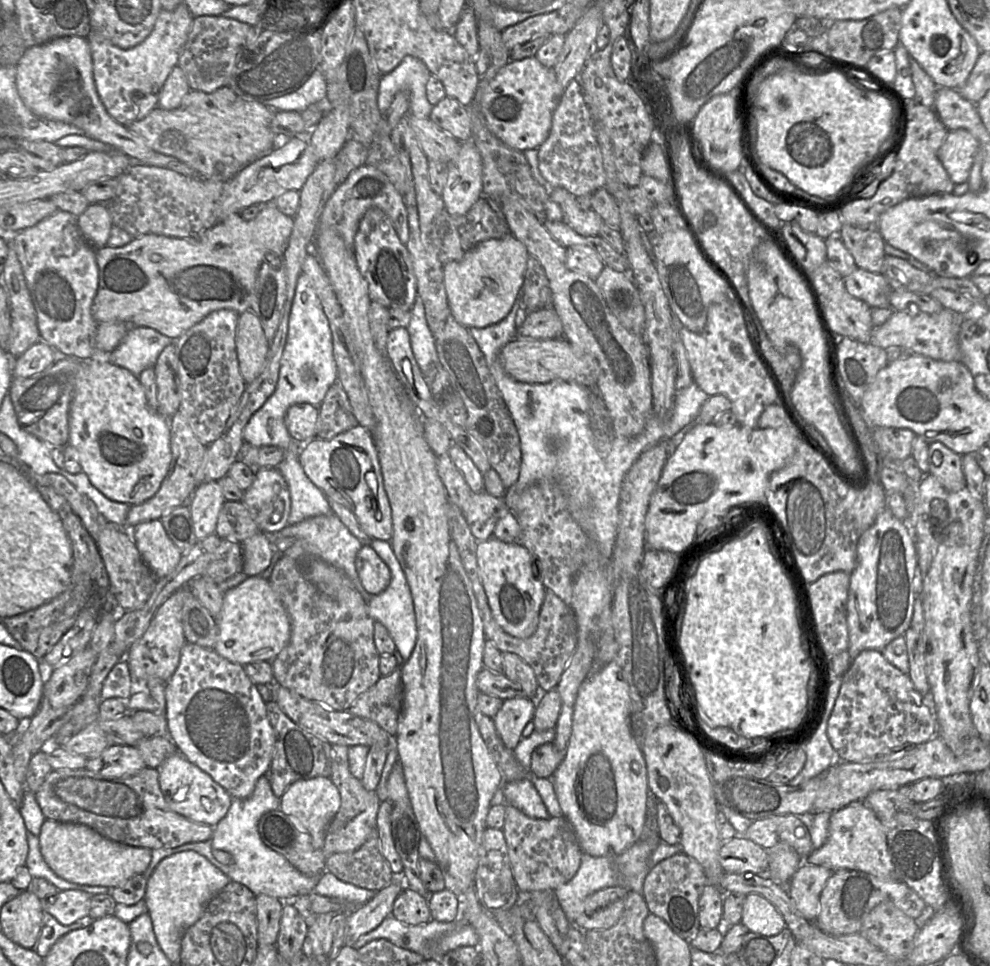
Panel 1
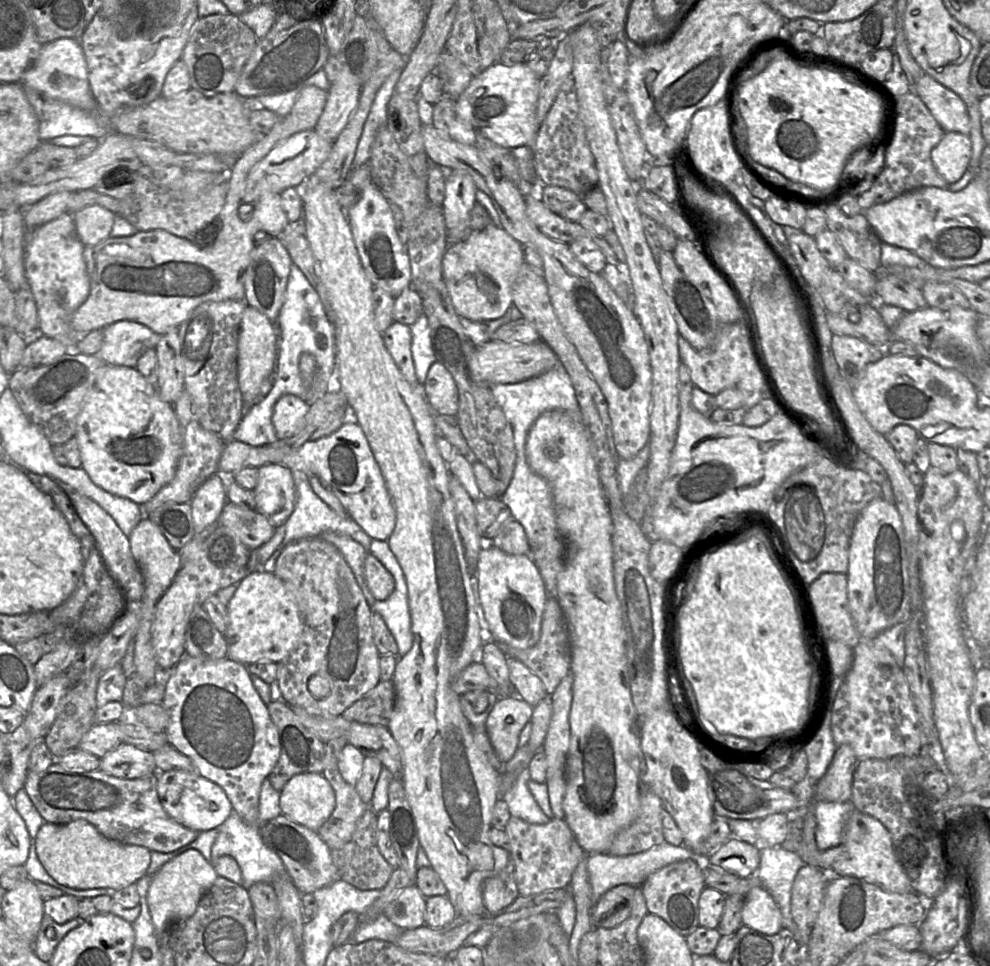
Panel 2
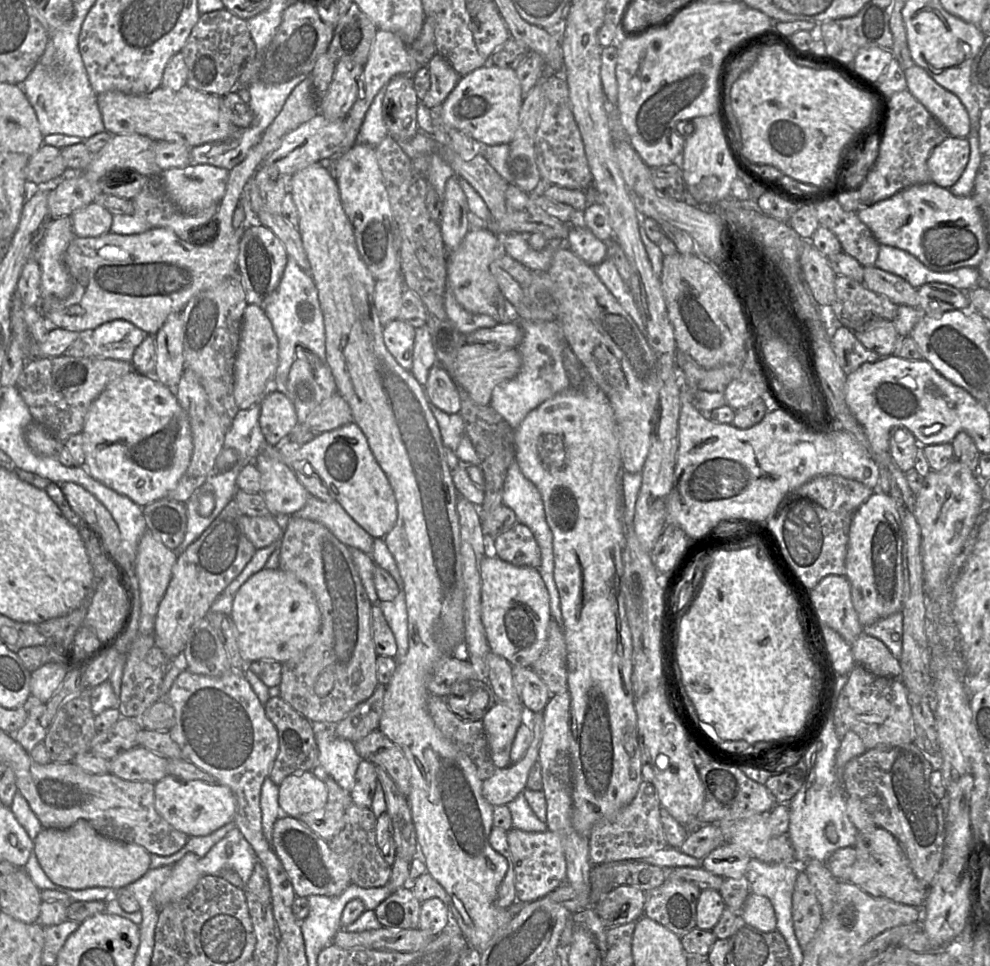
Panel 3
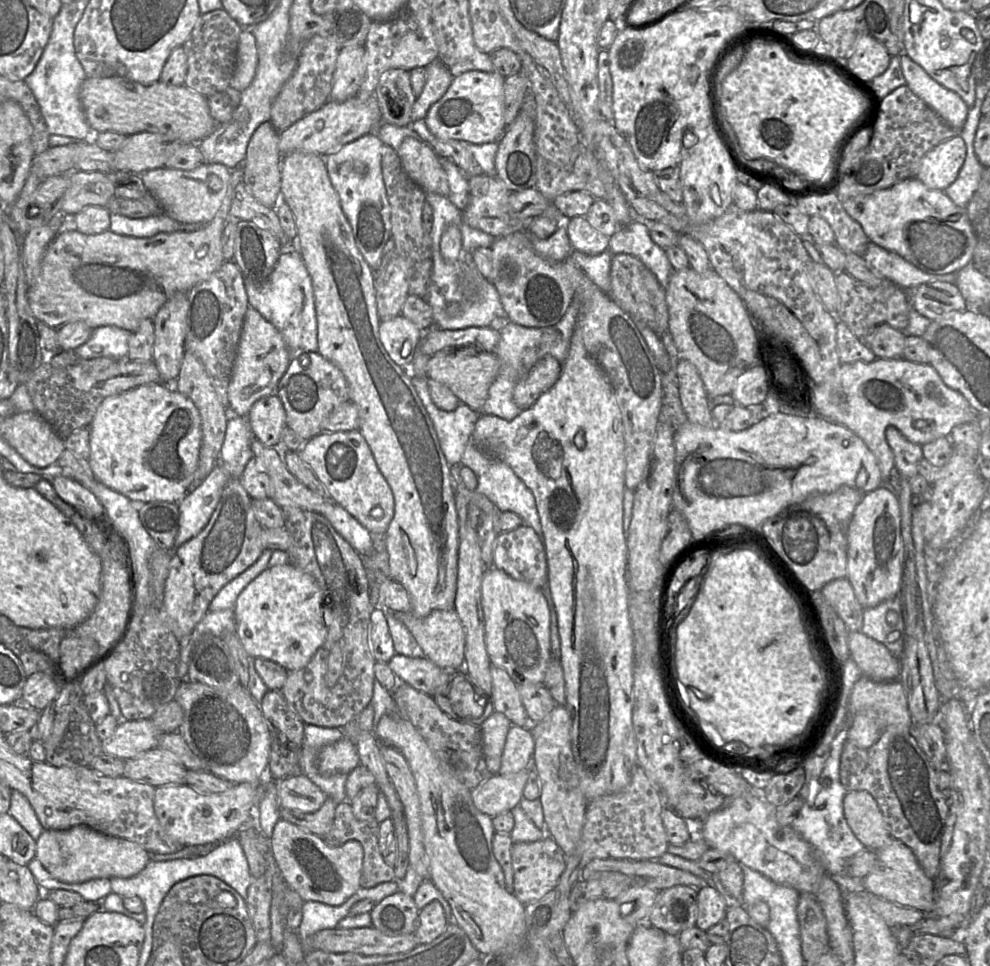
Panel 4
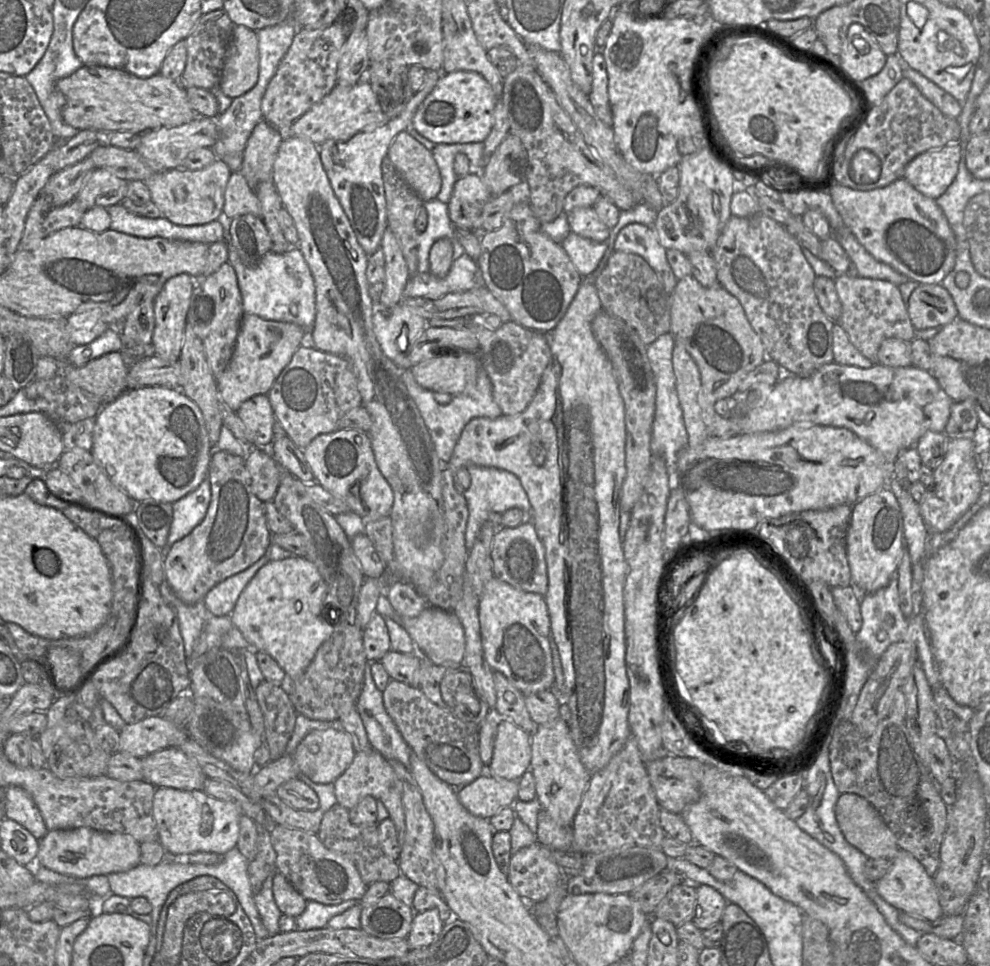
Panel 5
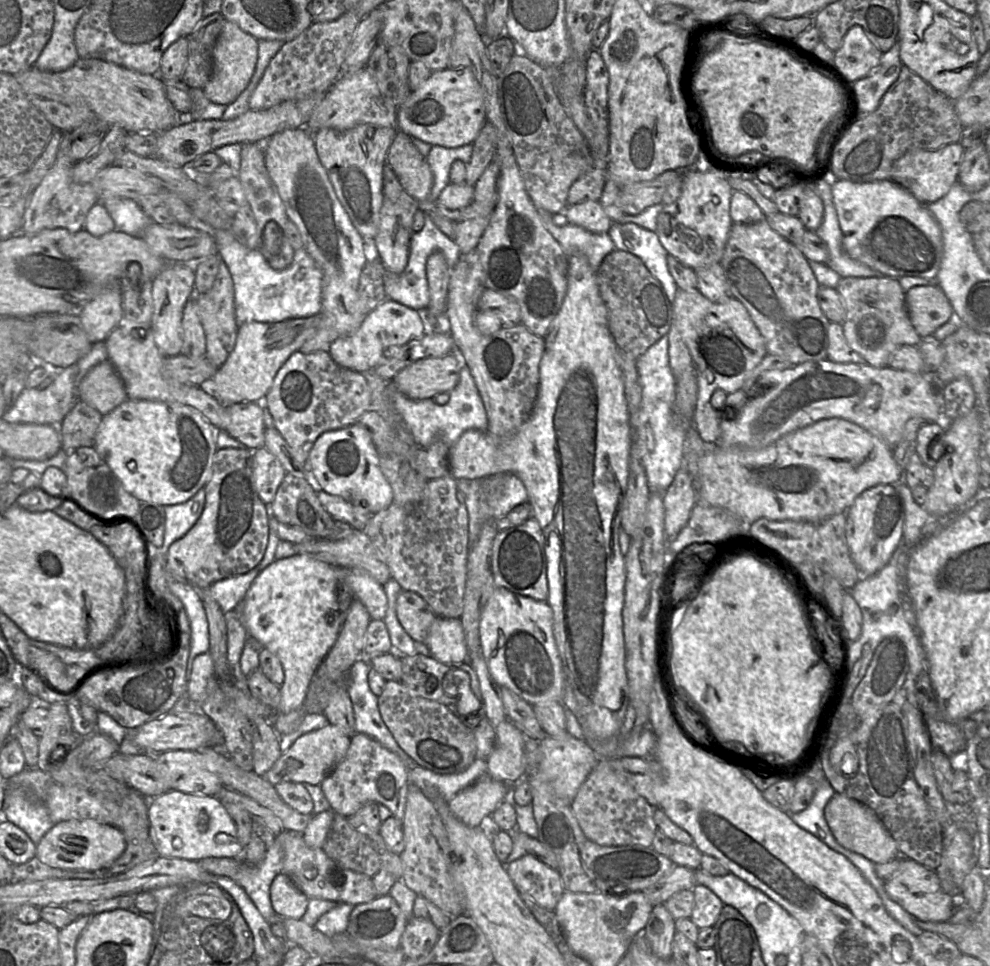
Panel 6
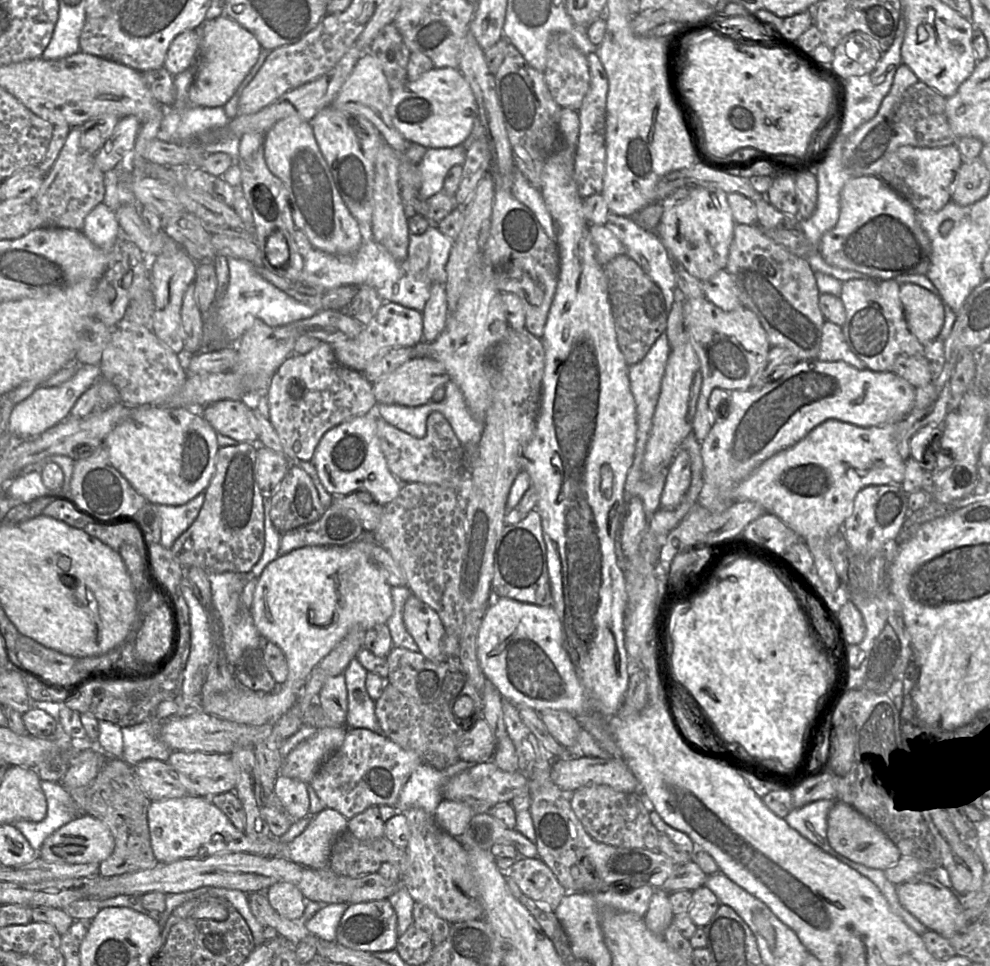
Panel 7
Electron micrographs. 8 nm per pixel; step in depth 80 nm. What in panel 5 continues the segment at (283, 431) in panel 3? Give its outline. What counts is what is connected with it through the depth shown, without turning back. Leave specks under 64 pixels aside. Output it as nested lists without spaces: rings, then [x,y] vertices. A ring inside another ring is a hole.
[[[266,394],[256,395],[241,404],[236,411],[245,426],[246,443],[254,448],[268,448],[274,441],[275,415]]]

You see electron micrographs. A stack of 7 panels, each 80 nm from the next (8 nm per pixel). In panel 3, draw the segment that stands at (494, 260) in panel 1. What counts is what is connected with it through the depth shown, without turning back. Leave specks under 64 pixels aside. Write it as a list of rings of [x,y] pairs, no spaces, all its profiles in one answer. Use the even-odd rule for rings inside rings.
[[[489,228],[470,229],[457,249],[449,251],[447,277],[457,302],[467,311],[498,317],[505,313],[505,298],[489,270],[490,263],[506,254],[499,238]]]

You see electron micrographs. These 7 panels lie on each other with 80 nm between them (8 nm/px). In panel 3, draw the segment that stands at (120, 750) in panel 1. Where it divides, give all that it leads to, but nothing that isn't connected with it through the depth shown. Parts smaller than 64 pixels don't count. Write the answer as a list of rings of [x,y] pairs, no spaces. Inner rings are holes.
[[[136,746],[110,759],[109,773],[129,781],[156,784],[168,775],[168,759]]]

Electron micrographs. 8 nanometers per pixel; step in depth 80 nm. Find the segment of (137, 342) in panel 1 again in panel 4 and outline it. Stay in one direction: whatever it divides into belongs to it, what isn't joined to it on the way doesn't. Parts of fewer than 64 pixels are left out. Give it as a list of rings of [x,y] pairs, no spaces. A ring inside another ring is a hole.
[[[99,326],[92,330],[90,338],[74,349],[82,359],[109,357],[112,359],[128,358],[128,339],[131,331],[117,326]]]

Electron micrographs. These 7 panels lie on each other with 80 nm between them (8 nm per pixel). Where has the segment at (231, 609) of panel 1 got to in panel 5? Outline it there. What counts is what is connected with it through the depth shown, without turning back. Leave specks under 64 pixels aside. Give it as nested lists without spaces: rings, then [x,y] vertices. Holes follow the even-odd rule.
[[[305,557],[271,560],[247,584],[230,617],[248,644],[256,652],[269,654],[285,671],[287,681],[293,681],[333,633],[333,625],[324,617],[326,592],[327,585],[317,567]]]

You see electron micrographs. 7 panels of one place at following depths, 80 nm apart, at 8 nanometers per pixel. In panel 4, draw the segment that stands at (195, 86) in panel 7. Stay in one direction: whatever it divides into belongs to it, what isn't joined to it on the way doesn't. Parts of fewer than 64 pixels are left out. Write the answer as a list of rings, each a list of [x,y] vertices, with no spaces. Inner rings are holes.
[[[243,28],[238,42],[236,65],[229,87],[239,92],[244,91],[253,81],[258,66],[256,39]]]

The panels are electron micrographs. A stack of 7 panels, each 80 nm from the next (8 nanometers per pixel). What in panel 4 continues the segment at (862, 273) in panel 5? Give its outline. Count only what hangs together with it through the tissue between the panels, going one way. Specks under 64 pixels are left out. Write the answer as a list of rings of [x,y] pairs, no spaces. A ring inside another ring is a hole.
[[[869,242],[863,259],[882,277],[905,291],[914,291],[918,286],[934,281],[955,284],[956,273],[945,275],[927,274],[907,262],[901,256]]]

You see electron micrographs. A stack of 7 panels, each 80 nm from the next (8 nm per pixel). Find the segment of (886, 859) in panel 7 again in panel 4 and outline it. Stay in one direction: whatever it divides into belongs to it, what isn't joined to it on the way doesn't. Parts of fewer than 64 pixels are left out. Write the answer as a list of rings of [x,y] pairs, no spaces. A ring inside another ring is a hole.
[[[848,791],[843,799],[845,819],[866,849],[878,850],[892,841],[892,836],[875,799],[866,791]]]

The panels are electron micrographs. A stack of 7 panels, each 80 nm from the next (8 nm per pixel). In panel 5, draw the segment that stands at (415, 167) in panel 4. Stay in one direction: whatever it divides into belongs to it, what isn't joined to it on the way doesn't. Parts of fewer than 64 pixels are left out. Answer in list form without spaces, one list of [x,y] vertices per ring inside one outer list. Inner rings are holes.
[[[408,131],[400,132],[395,137],[387,157],[423,202],[437,197],[441,190],[442,179],[432,151]]]

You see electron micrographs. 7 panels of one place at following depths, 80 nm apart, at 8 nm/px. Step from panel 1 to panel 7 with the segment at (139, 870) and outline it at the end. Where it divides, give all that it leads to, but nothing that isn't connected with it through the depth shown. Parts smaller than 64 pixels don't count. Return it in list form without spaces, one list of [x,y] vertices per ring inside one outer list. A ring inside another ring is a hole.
[[[80,813],[43,842],[38,856],[48,862],[61,864],[100,864],[112,854],[114,847],[115,841],[109,828],[99,819]]]

